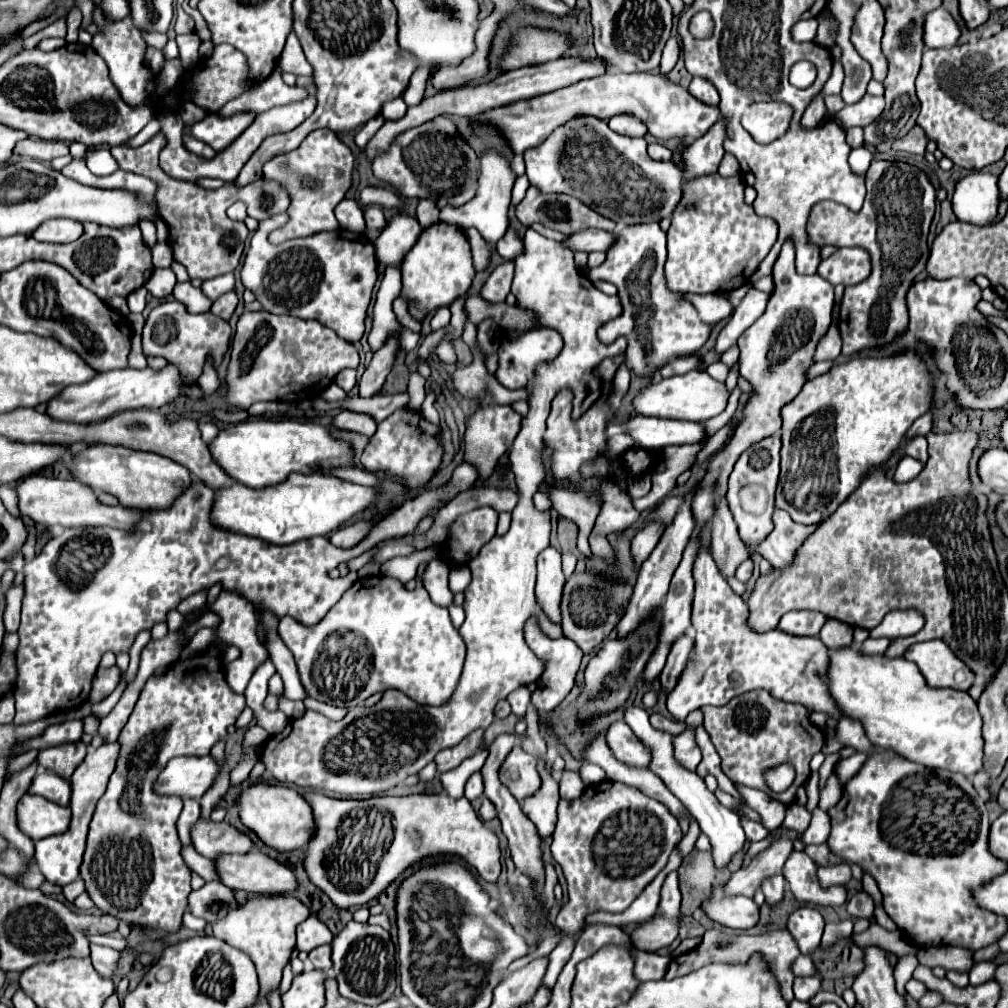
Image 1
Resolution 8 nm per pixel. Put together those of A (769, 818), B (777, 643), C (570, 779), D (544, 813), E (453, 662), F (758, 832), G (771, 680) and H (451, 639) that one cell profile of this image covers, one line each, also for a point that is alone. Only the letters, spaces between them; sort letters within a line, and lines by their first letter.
A
B G
C
D
E H
F

